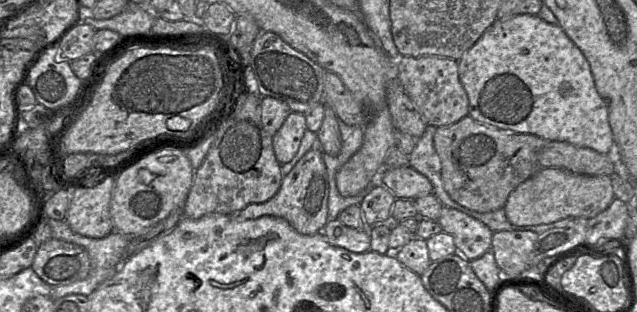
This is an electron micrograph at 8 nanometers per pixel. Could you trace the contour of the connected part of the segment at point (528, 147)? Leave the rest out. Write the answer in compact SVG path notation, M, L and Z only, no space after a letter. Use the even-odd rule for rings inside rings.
M469 115L450 126L438 127L433 136L433 144L441 160L441 178L445 191L458 204L480 213L504 208L514 189L545 168L559 168L588 176L611 176L614 173L614 164L608 154L567 142L548 141L532 134L502 130L477 122Z

